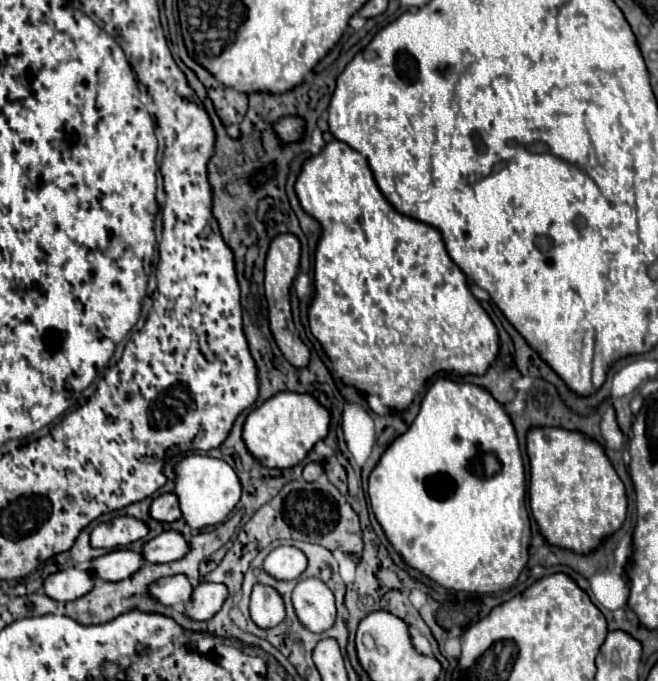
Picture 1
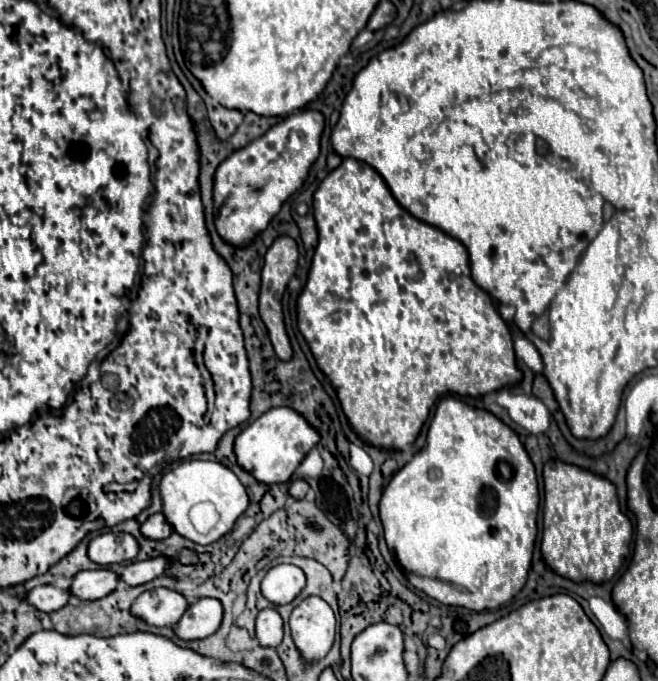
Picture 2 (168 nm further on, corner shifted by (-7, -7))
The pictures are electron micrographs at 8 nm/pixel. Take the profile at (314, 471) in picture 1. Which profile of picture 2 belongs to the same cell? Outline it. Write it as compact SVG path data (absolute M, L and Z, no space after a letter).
M296 479L296 481L292 481L290 485L288 485L288 497L292 497L292 499L304 499L304 495L310 491L310 487L308 487L308 483L306 481L302 481L302 479Z

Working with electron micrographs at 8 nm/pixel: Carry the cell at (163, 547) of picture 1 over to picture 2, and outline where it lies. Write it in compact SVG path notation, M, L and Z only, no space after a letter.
M146 559L146 561L136 561L136 563L126 565L124 571L118 575L118 579L130 587L136 587L160 575L164 575L164 563L160 563L160 559Z

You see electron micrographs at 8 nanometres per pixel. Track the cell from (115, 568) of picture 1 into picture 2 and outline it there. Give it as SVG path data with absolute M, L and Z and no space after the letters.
M96 569L96 571L80 571L74 575L70 583L70 595L78 599L102 599L110 591L114 591L118 579L112 571Z

